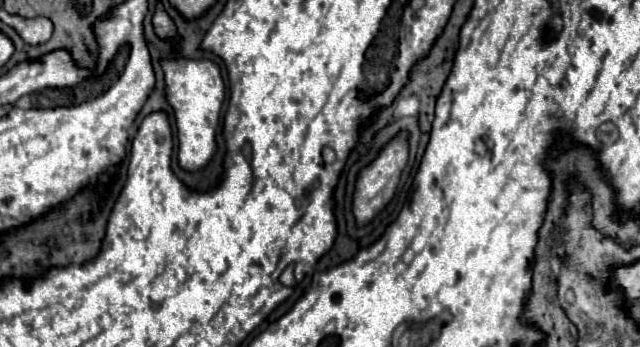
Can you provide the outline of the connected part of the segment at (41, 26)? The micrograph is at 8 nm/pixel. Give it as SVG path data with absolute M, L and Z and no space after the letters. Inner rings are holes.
M34 17L34 19L26 19L24 25L20 27L20 35L24 41L34 41L34 43L44 43L50 37L50 21L46 21L44 17Z

